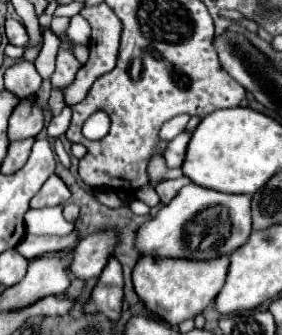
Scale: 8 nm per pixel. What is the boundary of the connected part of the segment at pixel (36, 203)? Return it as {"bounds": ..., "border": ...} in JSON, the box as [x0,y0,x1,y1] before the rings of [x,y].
{"bounds":[30,175,70,209],"border":[[[52,175],[42,185],[42,189],[32,197],[30,207],[32,209],[42,209],[42,207],[52,207],[52,205],[62,205],[68,197],[70,197],[70,191],[64,185],[64,181],[58,175]]]}

